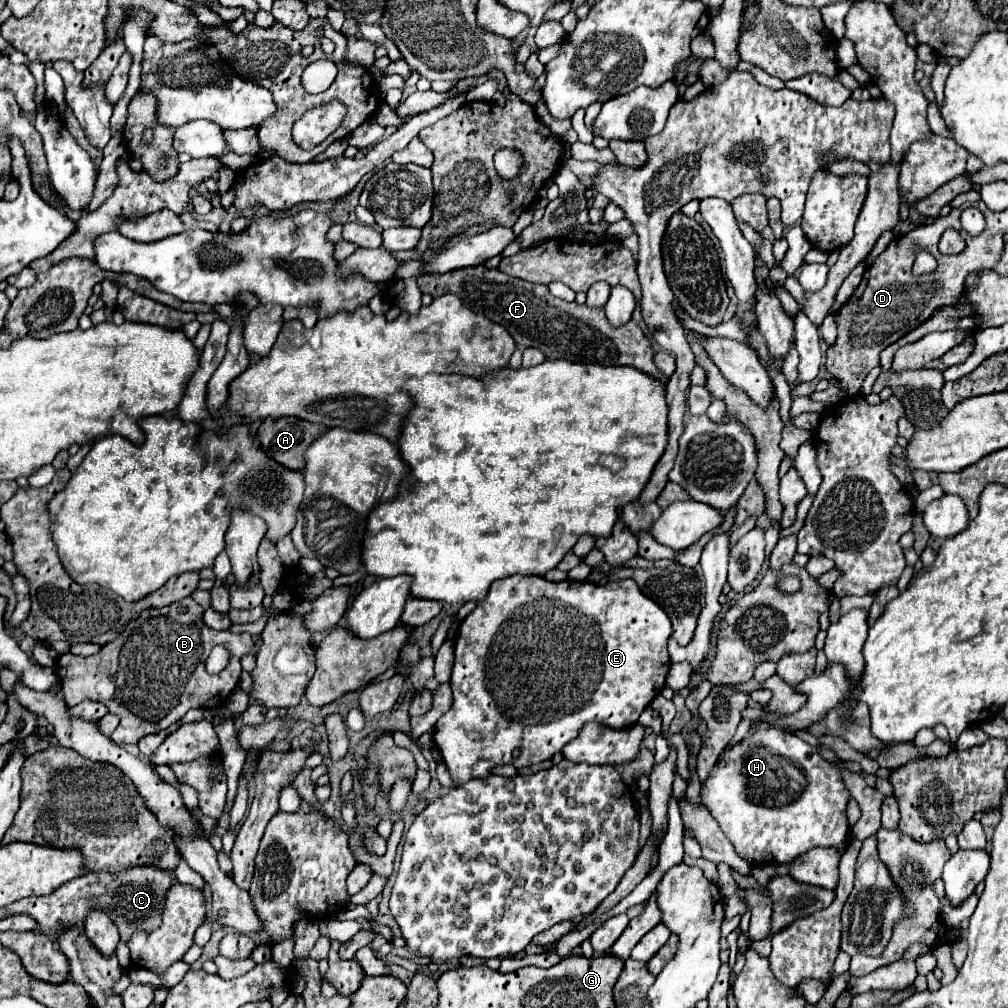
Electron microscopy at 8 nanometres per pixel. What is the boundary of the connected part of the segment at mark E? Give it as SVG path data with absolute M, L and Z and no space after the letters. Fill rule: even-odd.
M512 575L500 581L494 581L490 585L490 591L484 601L478 603L478 607L462 621L458 635L456 635L456 661L452 667L450 687L454 693L454 705L450 711L446 711L436 727L434 727L434 743L452 775L454 785L462 785L474 777L488 777L490 769L494 765L514 765L516 769L528 767L532 763L542 763L546 759L552 759L554 753L558 753L568 741L572 741L580 727L588 721L598 721L602 725L608 725L612 729L624 729L638 721L640 713L650 705L650 701L662 691L666 683L666 675L670 669L670 657L668 657L668 637L672 633L672 623L666 617L666 613L650 601L634 581L608 581L606 585L594 585L588 581L544 581L544 577L522 577ZM520 749L520 755L514 759L512 751Z

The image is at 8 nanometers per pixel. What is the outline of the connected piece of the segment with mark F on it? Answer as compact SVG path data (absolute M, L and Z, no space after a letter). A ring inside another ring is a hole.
M478 265L456 269L446 275L424 275L422 293L430 293L432 297L444 293L458 295L466 305L470 305L472 311L500 323L512 335L520 349L536 347L548 359L562 357L574 363L634 367L648 377L660 381L662 385L666 385L668 381L668 377L662 375L660 369L654 365L654 349L636 321L630 321L622 327L612 327L602 307L592 309L588 305L582 305L580 321L580 305L552 297L546 285L526 283L522 279L500 273L498 269Z

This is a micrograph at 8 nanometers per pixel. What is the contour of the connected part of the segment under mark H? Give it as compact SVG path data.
M762 725L752 737L746 737L742 743L732 747L732 751L724 751L722 757L726 757L726 761L720 761L712 769L706 785L702 787L702 805L718 821L724 835L734 845L736 853L750 865L790 863L792 857L806 853L814 845L846 849L850 833L846 805L850 801L850 791L846 789L840 771L848 769L862 775L860 763L828 761L816 747L804 743L798 735L766 725Z

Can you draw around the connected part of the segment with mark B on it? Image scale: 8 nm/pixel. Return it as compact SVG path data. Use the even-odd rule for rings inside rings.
M182 599L168 607L154 607L148 611L142 611L140 617L130 621L110 645L104 645L96 655L80 657L80 655L60 655L56 661L56 675L62 683L62 693L68 703L68 707L74 707L82 703L84 699L100 701L108 707L110 713L116 713L120 717L118 729L110 735L114 743L126 745L126 743L138 743L144 735L160 733L168 729L172 723L180 721L192 707L204 707L204 709L218 709L226 705L230 693L236 689L242 667L240 657L254 649L254 641L250 633L232 633L232 631L214 631L206 627L202 621L204 609L194 599ZM214 645L224 645L232 653L232 661L228 669L224 669L220 675L208 675L204 661L210 655Z

